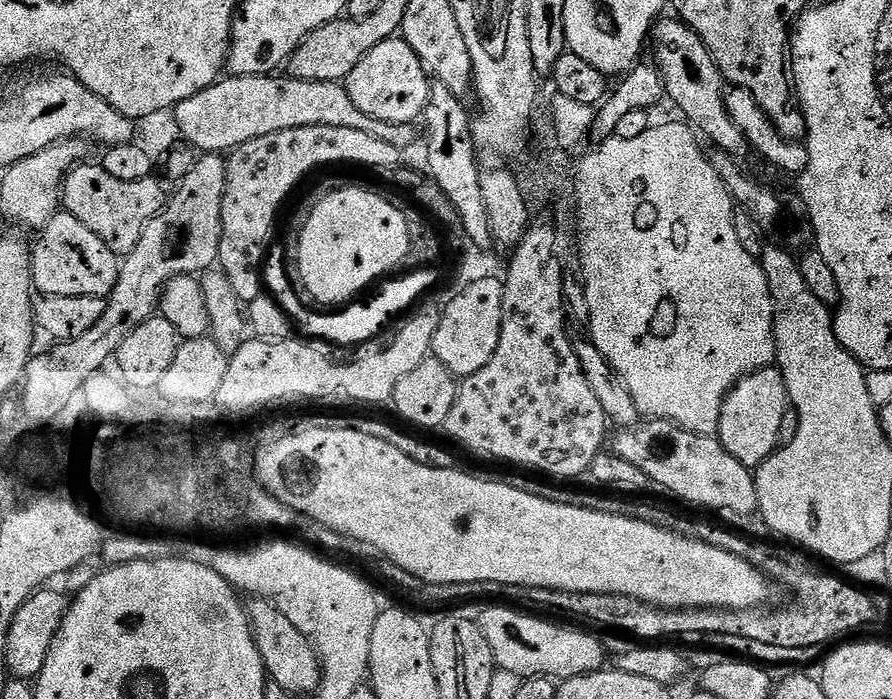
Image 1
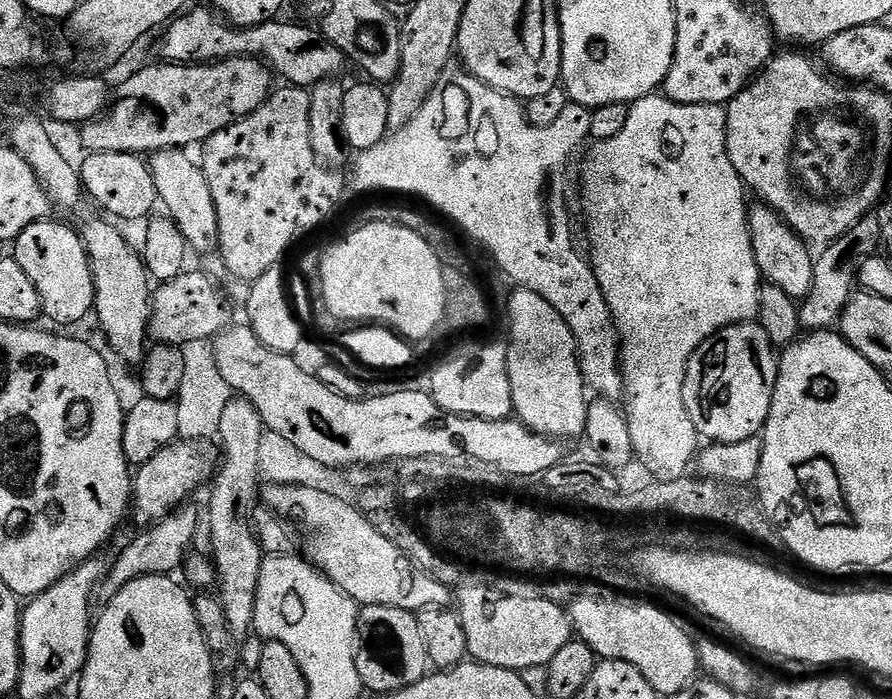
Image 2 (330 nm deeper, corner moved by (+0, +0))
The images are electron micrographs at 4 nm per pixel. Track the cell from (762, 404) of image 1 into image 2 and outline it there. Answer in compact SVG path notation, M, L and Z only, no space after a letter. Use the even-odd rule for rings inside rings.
M758 322L731 324L718 330L690 358L684 379L686 410L697 433L717 444L759 436L774 398L778 352Z

